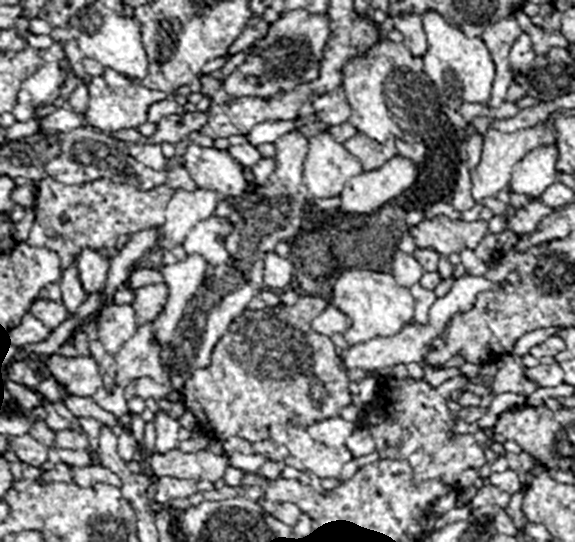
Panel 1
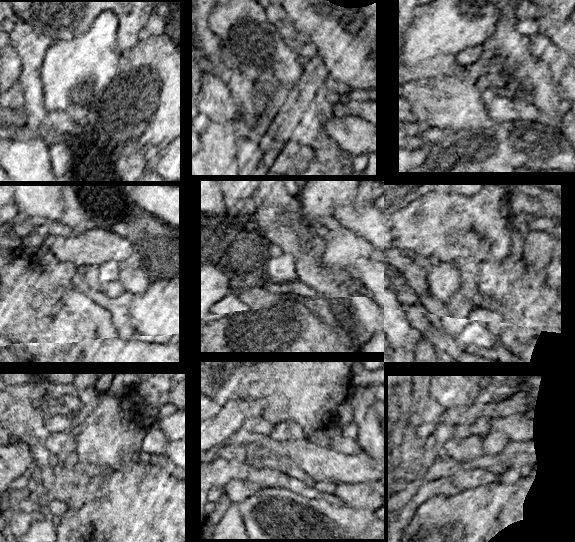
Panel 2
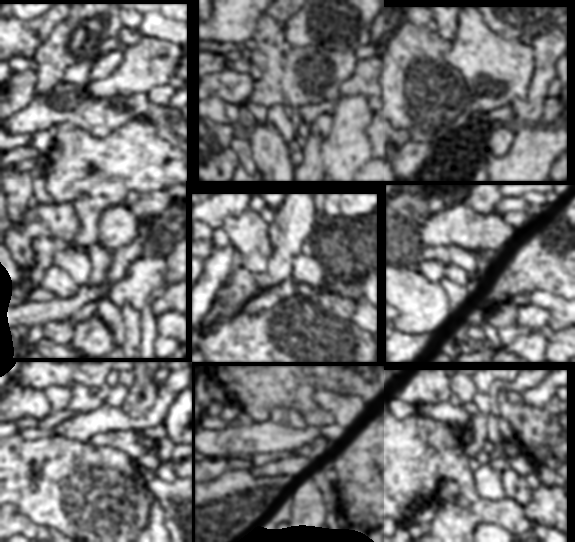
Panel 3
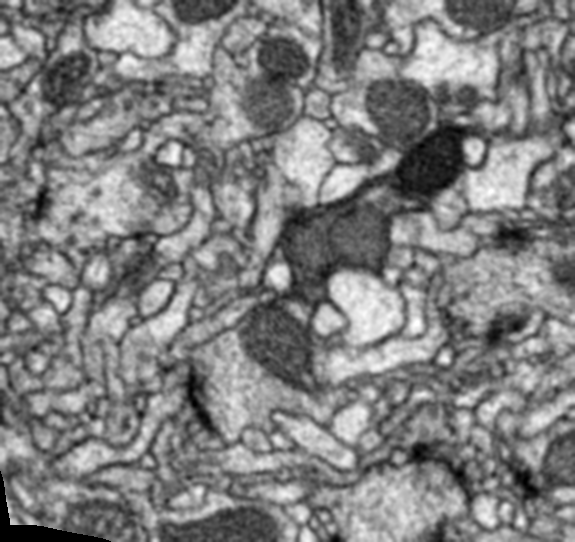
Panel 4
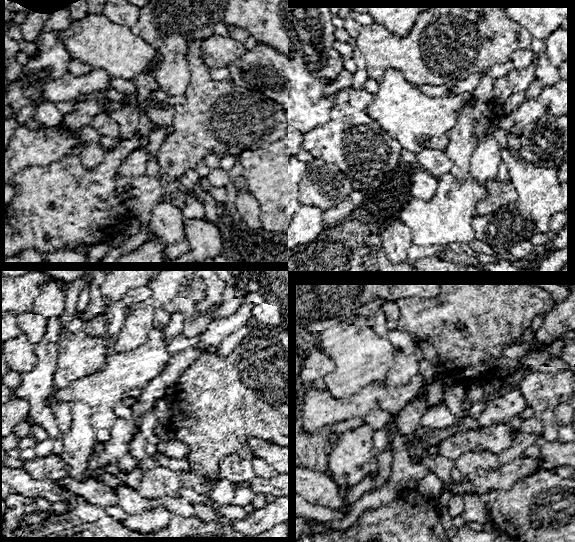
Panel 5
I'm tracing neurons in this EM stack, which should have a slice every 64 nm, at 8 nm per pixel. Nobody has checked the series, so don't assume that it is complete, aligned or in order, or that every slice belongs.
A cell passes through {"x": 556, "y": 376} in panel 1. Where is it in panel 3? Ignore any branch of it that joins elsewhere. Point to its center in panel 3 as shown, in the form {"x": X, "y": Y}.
{"x": 531, "y": 348}

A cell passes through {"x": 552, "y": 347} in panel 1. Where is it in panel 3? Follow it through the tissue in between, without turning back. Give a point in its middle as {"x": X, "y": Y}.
{"x": 528, "y": 316}

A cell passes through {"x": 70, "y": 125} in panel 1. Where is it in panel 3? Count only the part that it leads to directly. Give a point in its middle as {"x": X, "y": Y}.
{"x": 108, "y": 64}

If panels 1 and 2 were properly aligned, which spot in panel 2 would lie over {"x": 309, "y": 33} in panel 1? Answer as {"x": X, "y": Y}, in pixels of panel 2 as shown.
{"x": 232, "y": 16}

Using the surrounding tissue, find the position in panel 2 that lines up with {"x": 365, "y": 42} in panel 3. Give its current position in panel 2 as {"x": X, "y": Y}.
{"x": 221, "y": 60}

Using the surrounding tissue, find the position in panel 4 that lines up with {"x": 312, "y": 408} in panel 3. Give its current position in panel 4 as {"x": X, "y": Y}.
{"x": 273, "y": 429}

